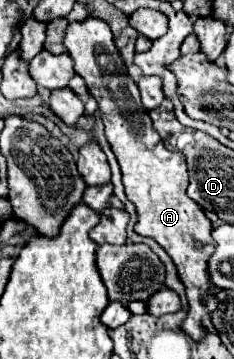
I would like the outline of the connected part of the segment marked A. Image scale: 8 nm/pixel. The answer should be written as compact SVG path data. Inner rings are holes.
M86 17L84 21L70 23L62 43L74 61L76 73L86 81L90 95L96 99L98 113L102 113L104 135L118 159L126 197L134 203L138 213L134 231L138 235L152 237L170 255L178 277L186 287L190 309L180 329L184 329L192 341L202 341L206 329L210 327L210 317L218 305L218 297L208 273L208 257L216 245L212 245L210 235L212 223L204 217L200 205L186 195L186 159L182 153L168 151L160 135L152 129L150 115L140 103L138 85L128 75L124 59L114 45L114 35L104 21L98 17ZM196 243L202 243L202 247L196 247Z

